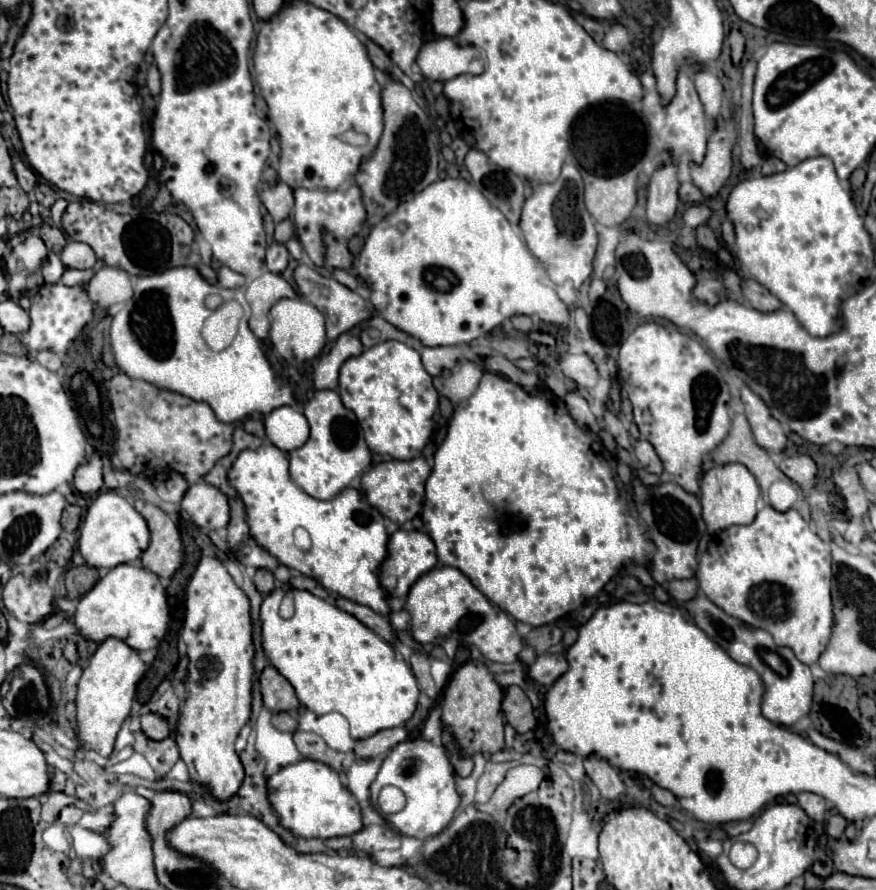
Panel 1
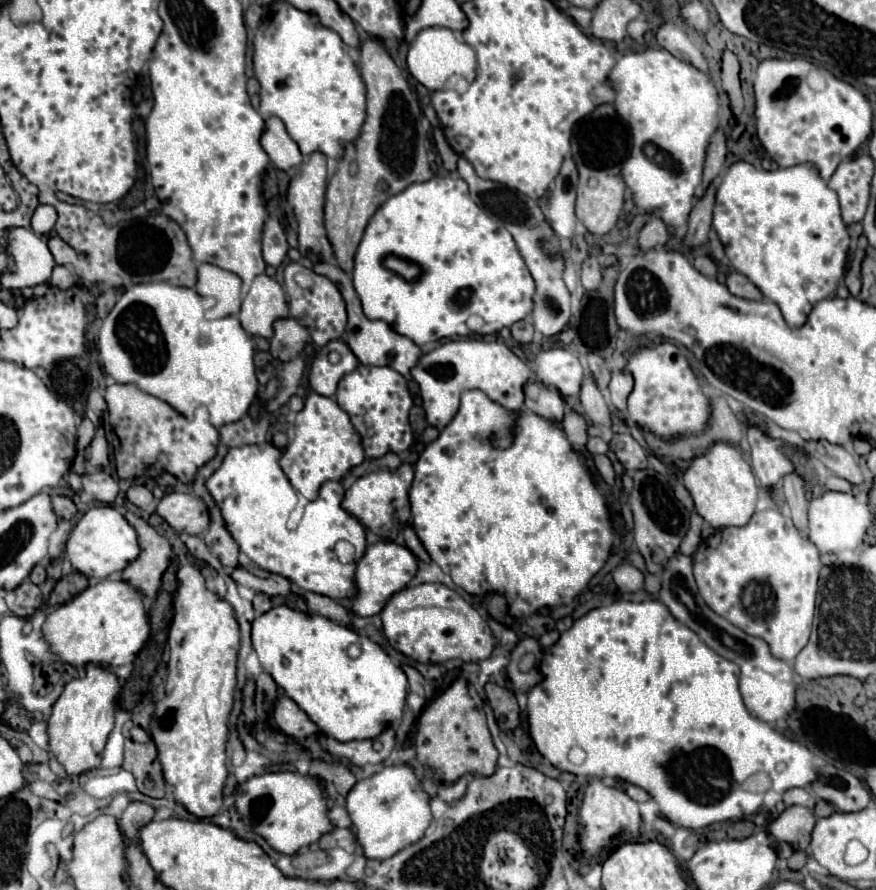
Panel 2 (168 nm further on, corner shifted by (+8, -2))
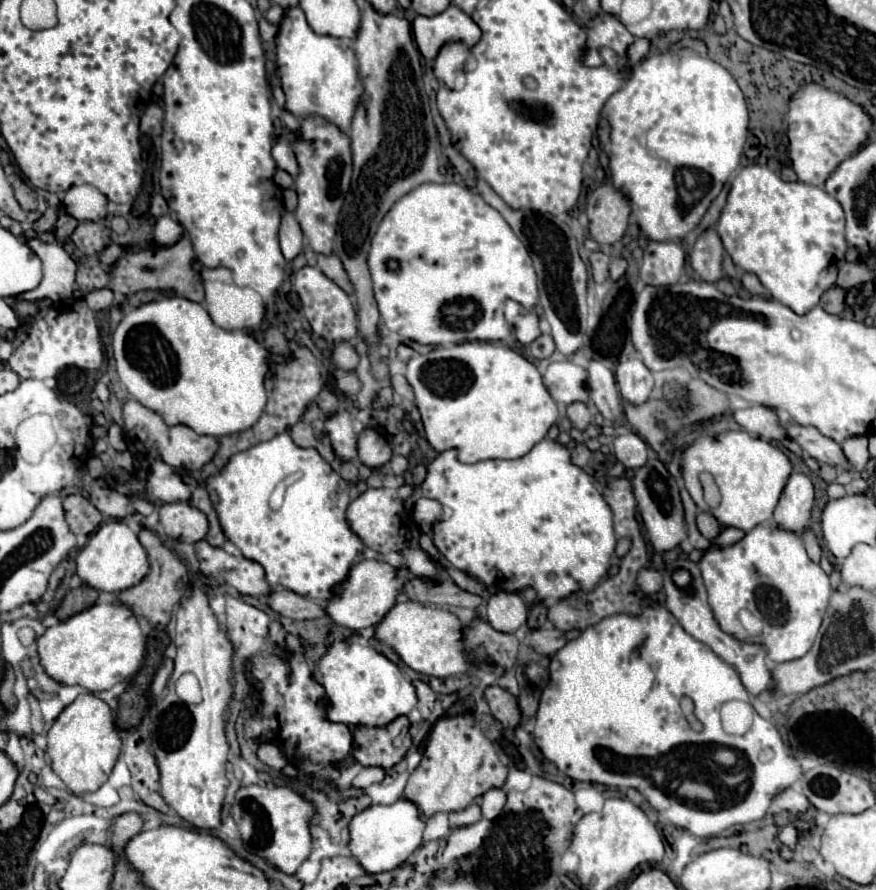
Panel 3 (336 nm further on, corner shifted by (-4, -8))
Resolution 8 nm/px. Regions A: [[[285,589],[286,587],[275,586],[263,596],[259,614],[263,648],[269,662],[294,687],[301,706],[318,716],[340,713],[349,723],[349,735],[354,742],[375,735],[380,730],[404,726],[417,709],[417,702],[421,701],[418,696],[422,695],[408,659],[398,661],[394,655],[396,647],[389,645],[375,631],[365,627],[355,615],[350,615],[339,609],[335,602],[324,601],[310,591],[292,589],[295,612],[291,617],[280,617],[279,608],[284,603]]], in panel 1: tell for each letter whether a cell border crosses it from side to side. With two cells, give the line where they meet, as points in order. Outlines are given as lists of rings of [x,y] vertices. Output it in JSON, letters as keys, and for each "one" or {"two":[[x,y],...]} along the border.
{"A":"one"}

